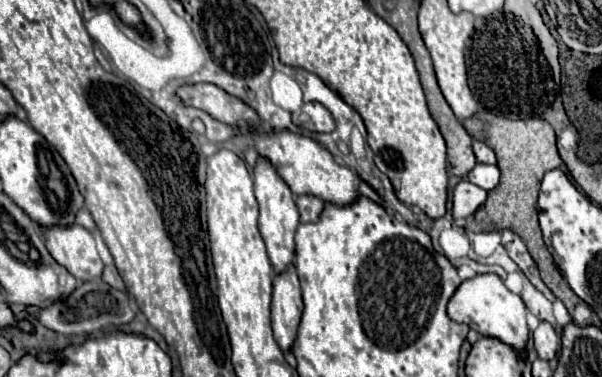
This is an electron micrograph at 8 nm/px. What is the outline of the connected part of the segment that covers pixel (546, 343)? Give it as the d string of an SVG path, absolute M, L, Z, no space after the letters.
M540 322L540 326L534 330L534 346L542 360L552 360L556 356L560 338L548 322Z

